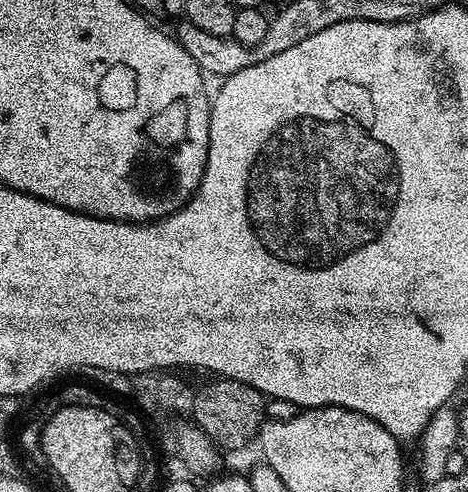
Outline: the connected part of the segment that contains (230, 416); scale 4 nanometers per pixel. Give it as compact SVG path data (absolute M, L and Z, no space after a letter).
M221 377L195 390L190 417L196 420L193 421L195 428L204 432L221 450L240 449L247 441L257 440L260 426L266 420L264 404L264 394L254 387L229 377Z

